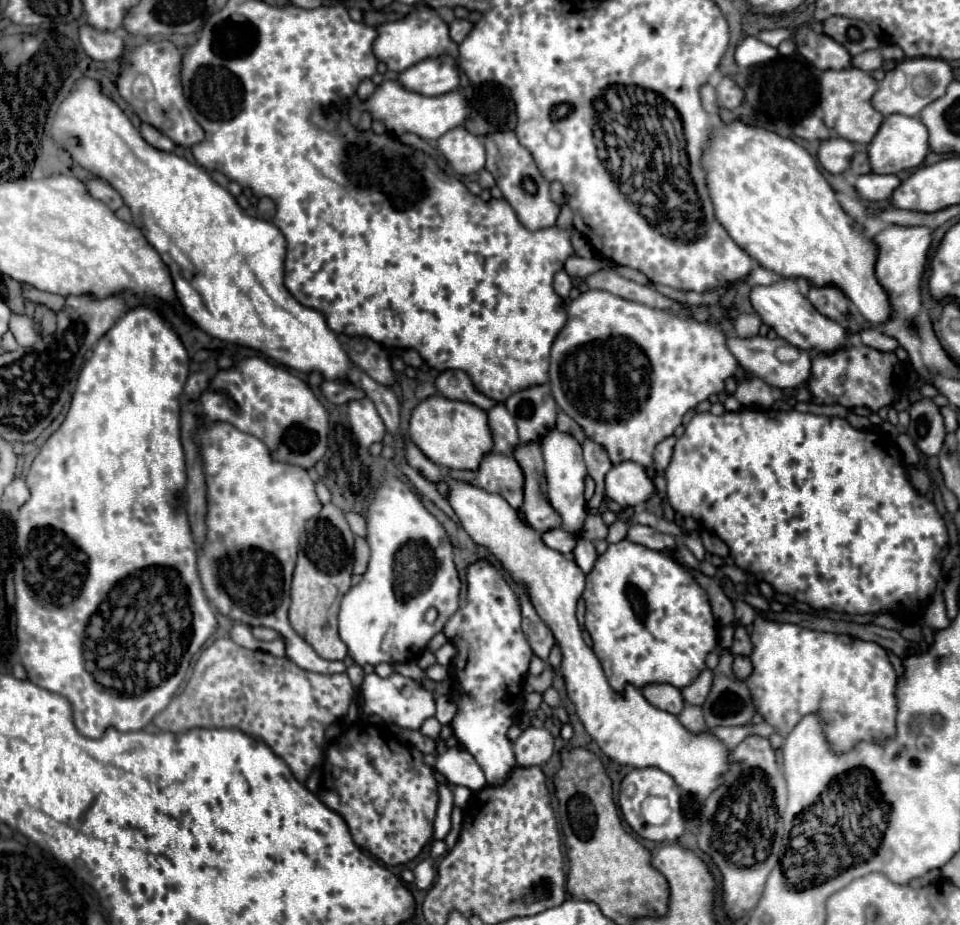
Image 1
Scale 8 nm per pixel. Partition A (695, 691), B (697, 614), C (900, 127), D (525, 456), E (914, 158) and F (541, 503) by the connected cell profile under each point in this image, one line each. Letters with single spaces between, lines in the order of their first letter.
A
B
C E
D F

